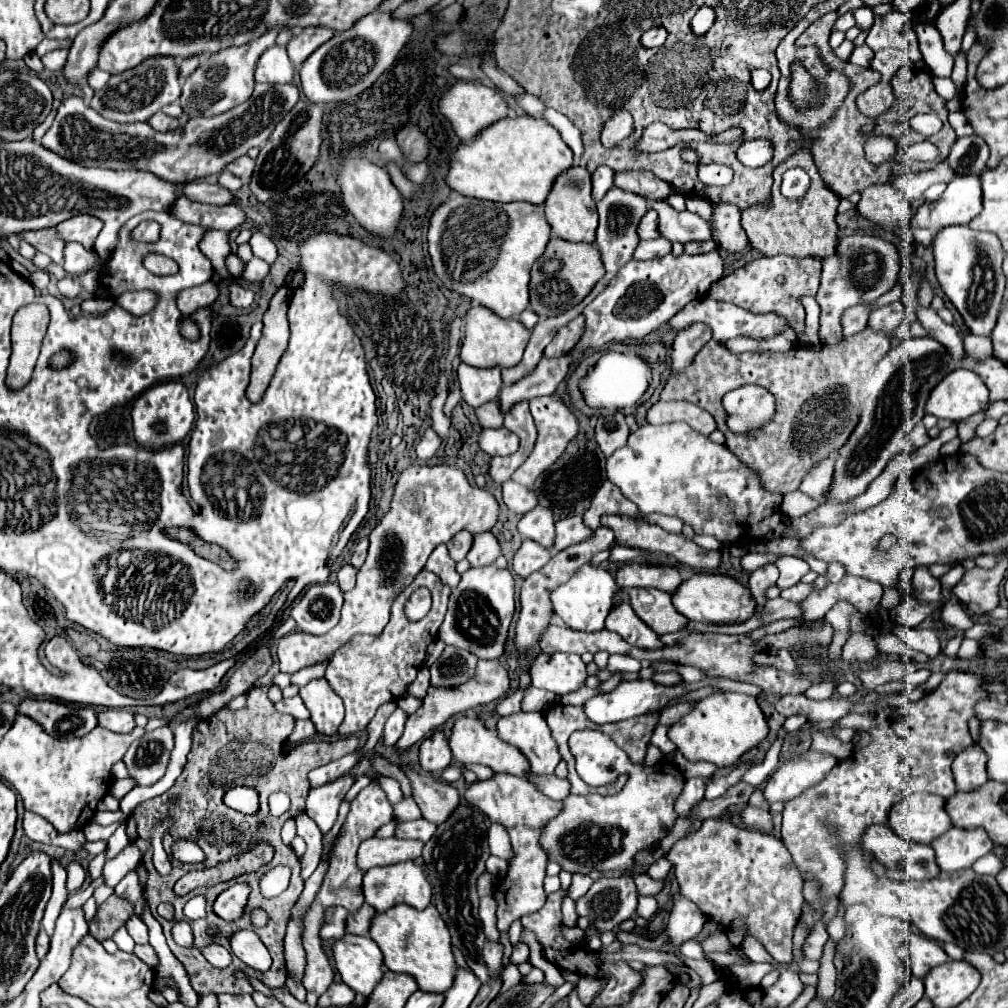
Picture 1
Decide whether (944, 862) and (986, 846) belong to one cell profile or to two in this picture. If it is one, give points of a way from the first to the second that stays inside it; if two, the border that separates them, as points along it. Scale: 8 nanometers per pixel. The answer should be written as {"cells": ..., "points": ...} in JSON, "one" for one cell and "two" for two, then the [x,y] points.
{"cells":"one","points":[[960,859]]}

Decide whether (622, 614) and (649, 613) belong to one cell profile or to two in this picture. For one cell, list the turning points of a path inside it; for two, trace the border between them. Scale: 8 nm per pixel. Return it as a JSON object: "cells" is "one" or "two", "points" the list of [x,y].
{"cells":"two","points":[[627,600],[634,609],[636,616],[659,635]]}

